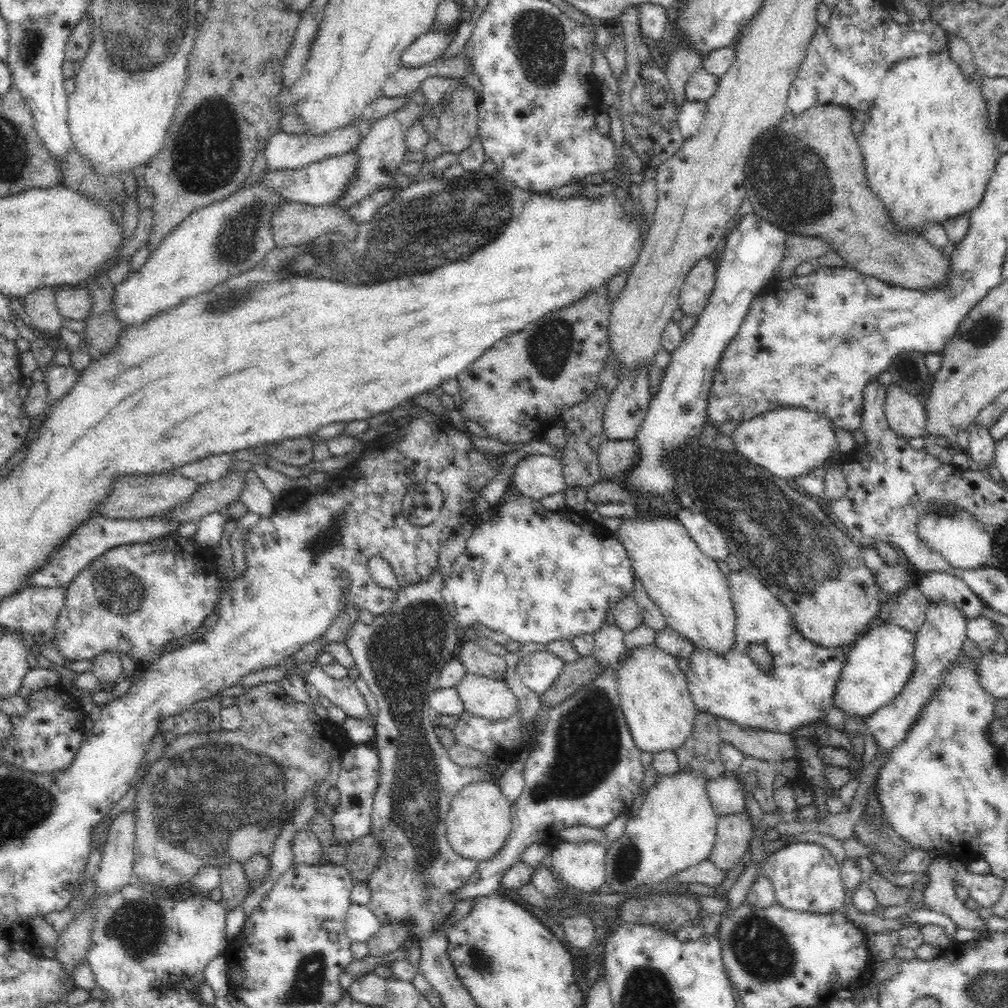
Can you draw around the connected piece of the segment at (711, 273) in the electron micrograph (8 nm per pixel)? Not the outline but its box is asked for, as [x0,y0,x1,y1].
[677,258,715,318]

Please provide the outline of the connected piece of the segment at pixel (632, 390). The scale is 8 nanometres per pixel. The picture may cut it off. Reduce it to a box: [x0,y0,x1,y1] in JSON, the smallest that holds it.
[603,366,652,442]

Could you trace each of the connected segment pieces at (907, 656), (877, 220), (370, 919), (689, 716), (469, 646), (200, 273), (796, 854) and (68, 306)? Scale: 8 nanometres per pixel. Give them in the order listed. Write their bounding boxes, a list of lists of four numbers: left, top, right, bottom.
[[834,621,916,718],[745,104,952,292],[346,903,381,942],[616,644,698,754],[456,640,507,680],[112,180,285,328],[763,839,844,914],[55,287,91,321]]

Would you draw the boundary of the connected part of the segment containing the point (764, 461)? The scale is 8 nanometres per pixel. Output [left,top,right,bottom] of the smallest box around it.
[731,408,837,480]

